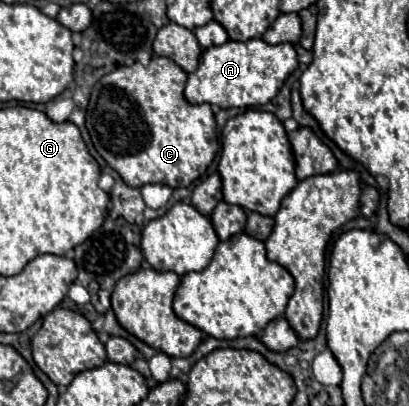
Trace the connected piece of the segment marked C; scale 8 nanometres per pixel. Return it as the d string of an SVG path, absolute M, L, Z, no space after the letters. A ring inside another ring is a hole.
M154 55L150 65L124 65L104 75L92 89L86 129L96 151L120 173L126 185L162 183L172 189L200 179L218 151L214 113L208 103L192 105L184 97L186 71L168 57Z

